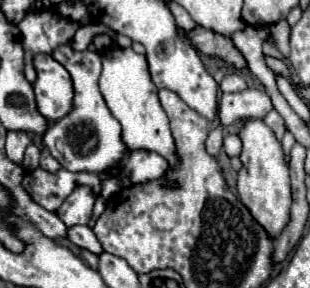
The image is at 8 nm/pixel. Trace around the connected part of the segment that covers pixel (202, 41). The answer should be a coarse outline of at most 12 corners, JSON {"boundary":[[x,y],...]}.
{"boundary":[[203,26],[179,32],[209,58],[237,70],[247,60],[229,36]]}

